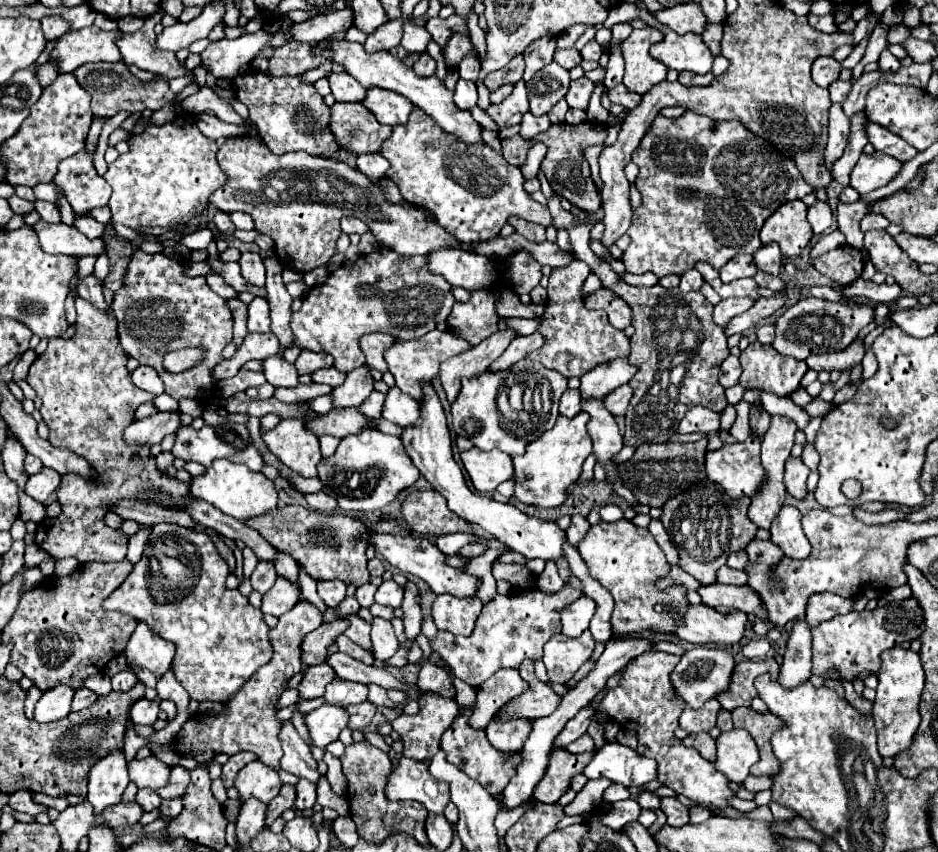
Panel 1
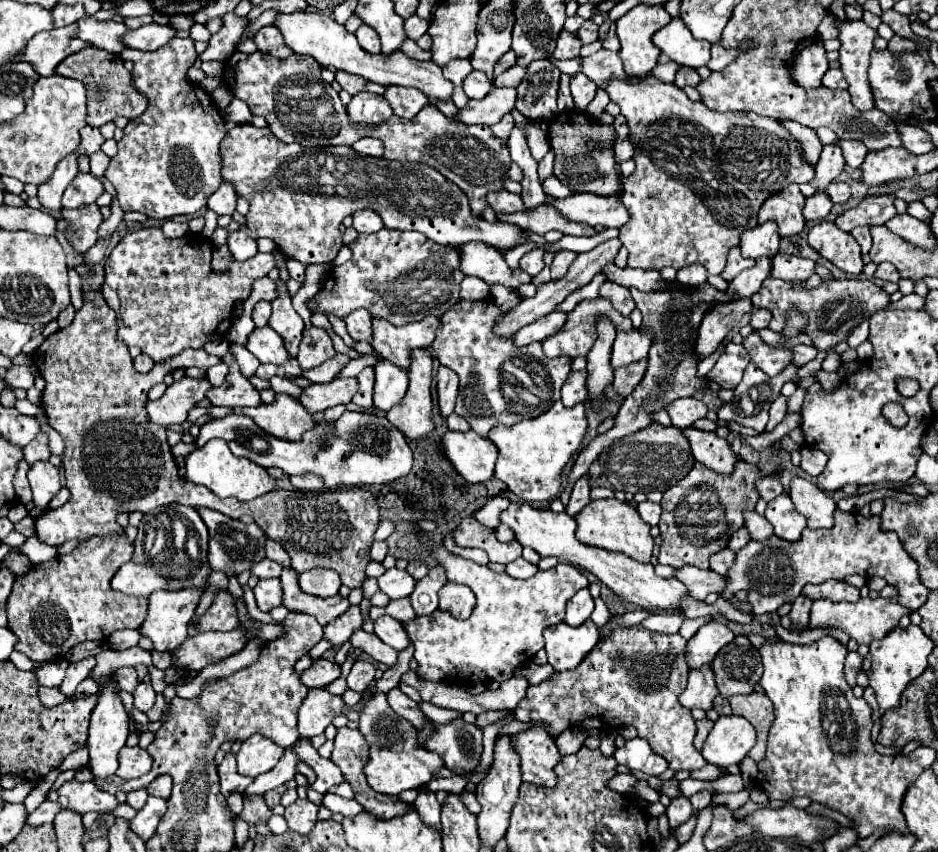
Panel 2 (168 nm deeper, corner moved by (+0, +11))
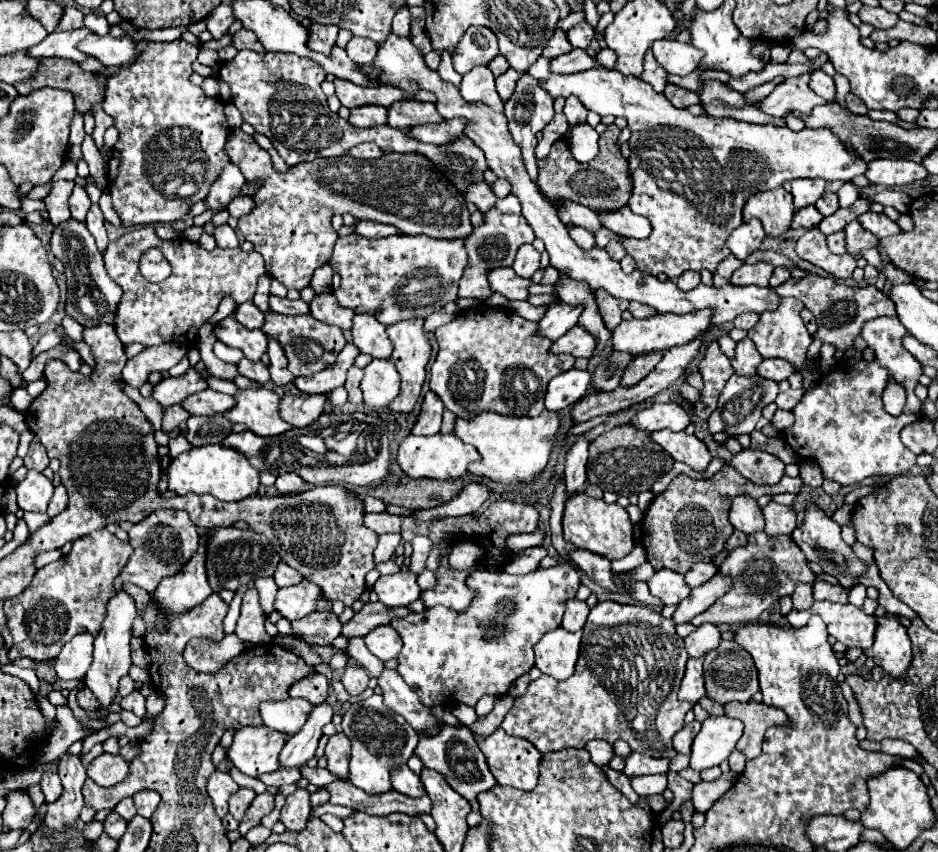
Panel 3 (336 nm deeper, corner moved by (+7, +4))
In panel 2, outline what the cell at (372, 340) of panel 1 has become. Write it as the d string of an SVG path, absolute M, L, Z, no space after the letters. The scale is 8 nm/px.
M357 309L351 315L347 315L345 323L347 323L347 333L355 341L371 343L371 315L365 309Z

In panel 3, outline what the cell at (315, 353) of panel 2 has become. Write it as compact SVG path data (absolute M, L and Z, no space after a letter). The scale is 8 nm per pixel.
M268 310L264 316L262 332L280 342L280 346L284 348L284 354L288 358L288 370L294 376L312 376L320 370L326 370L328 366L332 366L336 362L336 356L340 354L340 350L346 344L346 338L338 326L322 324L316 318L312 318L310 314L306 314L306 316L282 316L282 314Z

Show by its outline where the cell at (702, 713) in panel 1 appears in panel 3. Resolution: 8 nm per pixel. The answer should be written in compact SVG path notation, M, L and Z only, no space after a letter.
M688 658L686 662L686 674L678 692L678 700L688 700L688 702L698 702L704 698L704 672L702 672L702 658Z

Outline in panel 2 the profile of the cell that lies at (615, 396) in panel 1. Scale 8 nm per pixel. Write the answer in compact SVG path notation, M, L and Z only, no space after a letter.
M641 359L641 361L631 363L631 365L625 365L625 367L619 367L619 369L615 371L615 377L613 377L613 391L615 391L619 397L631 395L631 391L633 391L633 389L639 385L639 381L643 379L645 369L647 369L647 359Z

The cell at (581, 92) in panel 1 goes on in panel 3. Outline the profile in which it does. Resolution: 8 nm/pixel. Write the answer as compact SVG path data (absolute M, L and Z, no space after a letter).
M570 96L570 98L566 100L562 112L564 112L570 128L572 128L572 126L578 126L578 124L584 124L584 122L586 122L586 114L588 114L588 110L584 110L584 106L580 104L580 100L578 100L576 96Z

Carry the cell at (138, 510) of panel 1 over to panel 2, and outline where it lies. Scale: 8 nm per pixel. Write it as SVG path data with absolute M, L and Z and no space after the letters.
M197 507L201 519L205 521L207 529L209 529L209 565L217 571L225 571L227 575L239 575L245 569L251 569L253 563L257 563L259 559L265 557L265 539L267 535L263 533L263 529L255 523L251 525L243 525L237 519L227 519L225 515L211 511L207 507Z

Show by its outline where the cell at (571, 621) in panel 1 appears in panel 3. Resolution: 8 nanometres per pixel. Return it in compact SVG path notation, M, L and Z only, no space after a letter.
M578 598L568 600L566 602L566 612L564 612L564 618L562 618L562 628L566 628L568 632L582 630L588 612L590 612L590 608L588 608L586 602L582 602Z

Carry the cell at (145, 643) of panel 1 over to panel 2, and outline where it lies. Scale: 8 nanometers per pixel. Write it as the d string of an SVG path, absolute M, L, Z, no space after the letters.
M181 589L177 593L173 591L155 591L149 597L149 613L147 619L143 621L143 625L139 627L139 633L147 639L151 639L153 643L153 651L173 651L177 649L185 639L187 639L187 625L193 617L193 611L199 603L203 591L195 591L195 589Z

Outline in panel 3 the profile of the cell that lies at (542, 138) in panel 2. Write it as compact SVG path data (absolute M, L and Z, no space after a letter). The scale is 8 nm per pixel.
M476 66L468 74L464 74L460 94L466 102L484 102L492 110L504 110L504 102L494 88L494 74L488 66Z

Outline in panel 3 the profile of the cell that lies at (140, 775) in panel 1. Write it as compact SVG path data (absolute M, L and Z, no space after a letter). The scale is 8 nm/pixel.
M100 754L98 758L92 760L92 764L88 764L86 768L88 778L92 778L98 786L114 786L118 782L122 782L128 774L128 762L124 762L118 754Z

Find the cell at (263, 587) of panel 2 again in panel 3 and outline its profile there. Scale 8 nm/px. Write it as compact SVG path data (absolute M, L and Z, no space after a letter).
M248 588L248 592L242 598L236 636L248 644L268 644L272 638L266 634L264 622L266 622L266 616L258 604L258 594L254 588Z

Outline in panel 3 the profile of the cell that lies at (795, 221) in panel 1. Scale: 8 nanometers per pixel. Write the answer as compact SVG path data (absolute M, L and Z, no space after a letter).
M782 186L776 190L760 192L744 204L744 220L758 218L764 226L764 232L768 236L780 236L790 228L794 216L794 204L792 194L786 192Z

